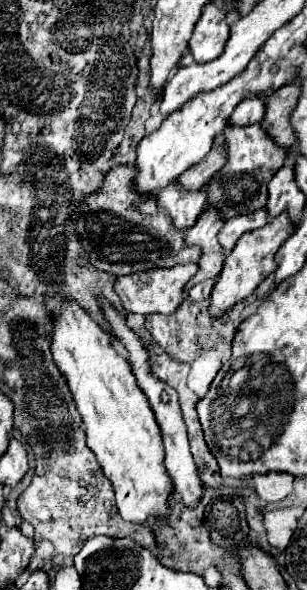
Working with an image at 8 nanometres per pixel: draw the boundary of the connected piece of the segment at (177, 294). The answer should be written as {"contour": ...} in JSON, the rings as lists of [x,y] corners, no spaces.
{"contour":[[[179,264],[173,268],[155,268],[155,270],[145,270],[137,274],[127,274],[119,276],[115,282],[115,292],[123,302],[123,308],[133,314],[151,314],[151,312],[163,312],[171,314],[175,308],[181,304],[185,298],[183,286],[191,280],[191,276],[197,272],[197,264]]]}

